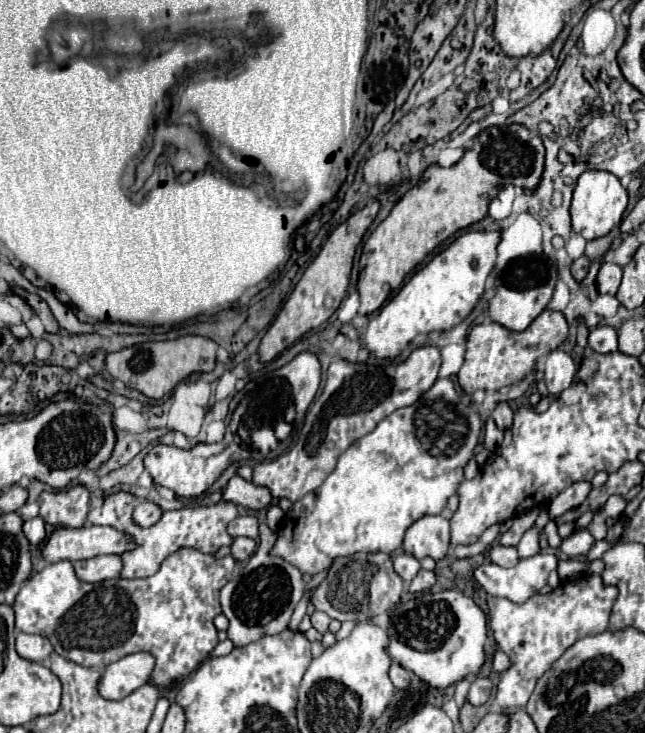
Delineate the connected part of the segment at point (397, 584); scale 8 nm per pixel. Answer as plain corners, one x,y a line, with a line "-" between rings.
358,552
354,556
338,558
332,564
328,576
316,588
312,602
316,610
326,612
334,620
364,622
370,616
382,614
384,610
394,606
400,600
400,594
402,594
402,578
394,572
390,556
384,552
378,554

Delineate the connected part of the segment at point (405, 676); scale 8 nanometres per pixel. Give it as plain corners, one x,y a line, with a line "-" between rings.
392,662
390,680
392,680
392,684
394,684
398,690
404,690
404,688
408,688
408,684
410,684
410,672
404,670
398,662

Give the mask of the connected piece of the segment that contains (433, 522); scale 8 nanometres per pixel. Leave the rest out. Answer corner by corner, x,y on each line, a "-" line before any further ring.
442,514
424,516
416,520
404,536
404,552
422,560
432,556
434,560
444,558
450,544
450,528
448,520

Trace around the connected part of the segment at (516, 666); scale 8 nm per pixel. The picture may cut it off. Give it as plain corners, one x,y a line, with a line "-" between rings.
584,574
576,580
564,580
550,594
534,594
524,604
514,604
506,598
488,596
490,630
498,646
512,660
512,666
500,674
496,702
502,710
524,708
534,692
536,680
564,654
568,646
588,634
598,634
608,628
612,604
618,596
616,586
606,586
602,576

